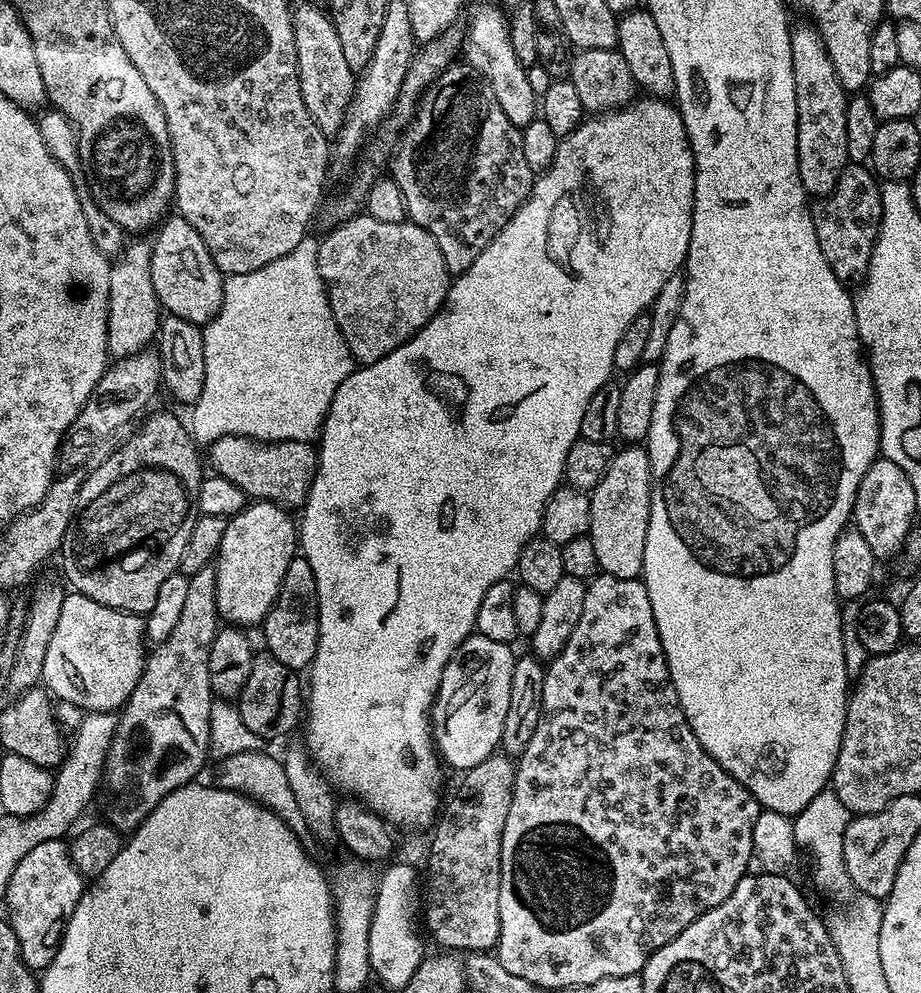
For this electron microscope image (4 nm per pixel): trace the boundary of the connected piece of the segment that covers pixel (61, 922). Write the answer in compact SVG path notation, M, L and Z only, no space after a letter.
M63 839L42 842L18 862L8 887L3 889L4 904L8 907L6 919L12 925L20 943L20 956L24 965L33 970L50 966L60 948L66 926L74 914L74 906L82 898L86 887L85 877L72 864L72 853Z

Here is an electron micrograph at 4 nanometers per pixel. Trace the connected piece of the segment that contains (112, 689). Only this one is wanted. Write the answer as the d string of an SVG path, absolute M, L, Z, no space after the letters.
M78 591L65 595L54 638L50 638L50 646L46 650L43 687L57 701L78 706L85 713L116 712L123 709L134 686L138 686L138 678L142 678L146 659L144 636L146 637L146 620L143 615L102 606Z

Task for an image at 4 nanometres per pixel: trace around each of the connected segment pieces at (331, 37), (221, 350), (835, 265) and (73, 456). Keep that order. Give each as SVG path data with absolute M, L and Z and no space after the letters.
M296 4L292 10L292 29L296 43L296 69L302 90L302 102L316 119L324 135L332 138L344 124L344 114L356 89L354 70L342 54L342 42L338 42L336 27L327 11L322 12L314 4Z
M305 238L286 254L277 260L269 260L266 266L256 268L250 274L234 274L228 276L224 282L224 301L213 320L203 325L204 333L204 357L206 358L206 382L202 386L202 394L196 399L196 403L191 405L192 424L190 420L190 431L192 439L197 445L210 446L218 438L223 436L246 436L250 440L262 440L265 442L275 442L278 440L303 440L312 442L320 435L320 430L324 426L324 419L328 416L330 402L342 386L342 382L354 370L354 361L342 334L336 325L334 314L330 310L328 301L328 290L324 287L324 280L320 277L318 270L318 250L319 243L312 238Z
M849 163L838 178L836 189L821 204L824 205L814 212L818 246L822 246L822 254L838 279L859 281L868 270L880 229L882 198L877 177L864 164Z
M155 351L135 352L132 356L117 359L104 373L90 398L86 398L86 406L82 406L78 418L74 418L72 427L64 435L58 457L59 471L67 474L83 469L92 448L98 447L107 436L114 435L119 428L126 427L136 415L139 417L145 411L143 408L151 402L156 387L159 389L161 384L162 366Z

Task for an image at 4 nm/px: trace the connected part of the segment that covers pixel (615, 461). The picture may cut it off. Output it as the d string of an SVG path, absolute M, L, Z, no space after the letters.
M624 446L613 455L606 474L590 492L590 526L587 535L594 542L594 554L598 554L600 572L614 578L637 579L644 570L646 554L646 530L650 522L650 502L652 501L652 471L647 447Z

